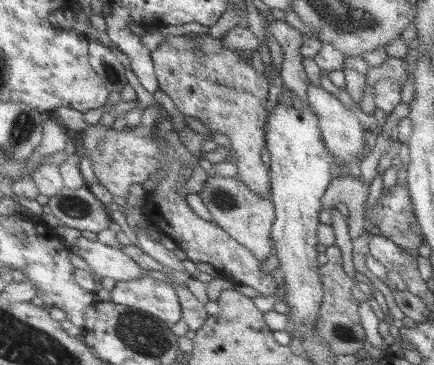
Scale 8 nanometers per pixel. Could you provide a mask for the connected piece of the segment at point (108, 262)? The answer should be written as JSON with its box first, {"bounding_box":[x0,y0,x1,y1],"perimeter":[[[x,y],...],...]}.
{"bounding_box":[76,237,143,280],"perimeter":[[[79,237],[76,241],[79,256],[87,262],[91,274],[121,280],[135,280],[143,276],[142,269],[135,260],[121,249],[101,244],[100,241]]]}

